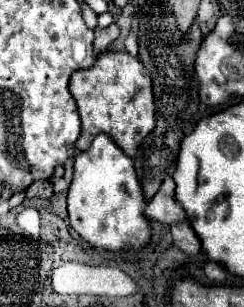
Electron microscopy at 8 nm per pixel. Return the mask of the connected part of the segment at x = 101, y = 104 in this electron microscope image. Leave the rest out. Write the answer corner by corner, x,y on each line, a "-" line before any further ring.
105,51
91,69
75,71
69,81
69,91
81,117
81,135
75,145
79,151
87,151
95,135
107,133
129,157
133,157
141,141
155,127
151,77
139,59
125,51

